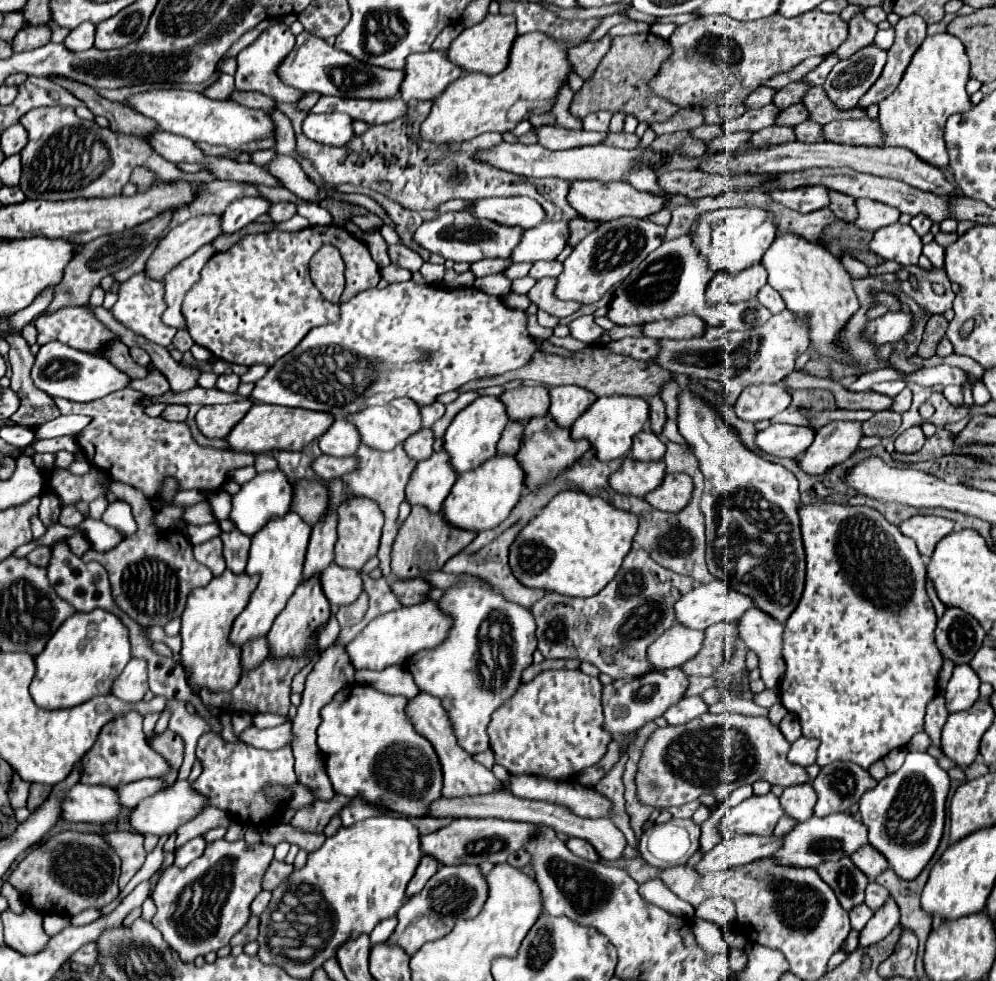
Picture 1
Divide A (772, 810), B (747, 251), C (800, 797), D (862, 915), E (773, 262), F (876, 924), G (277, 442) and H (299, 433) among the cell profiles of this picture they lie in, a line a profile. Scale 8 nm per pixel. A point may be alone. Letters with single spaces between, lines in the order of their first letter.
A
B
C
D
E
F
G H

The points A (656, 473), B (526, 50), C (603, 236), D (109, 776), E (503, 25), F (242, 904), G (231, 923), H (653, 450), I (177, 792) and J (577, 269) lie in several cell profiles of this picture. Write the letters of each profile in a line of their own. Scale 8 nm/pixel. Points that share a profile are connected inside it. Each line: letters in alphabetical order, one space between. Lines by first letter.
A
B
C J
D
E
F G
H
I

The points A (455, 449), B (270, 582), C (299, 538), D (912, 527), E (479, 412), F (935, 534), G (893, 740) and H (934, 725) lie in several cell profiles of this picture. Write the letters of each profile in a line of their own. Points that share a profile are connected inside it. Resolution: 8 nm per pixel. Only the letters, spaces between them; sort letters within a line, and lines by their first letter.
A E
B C
D F
G
H

